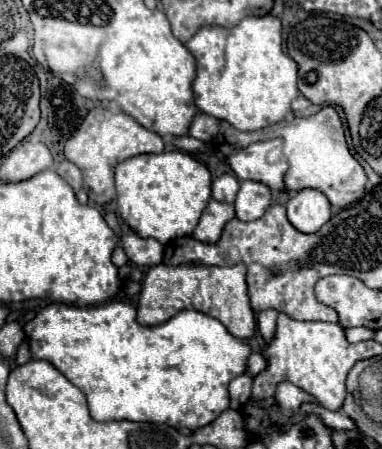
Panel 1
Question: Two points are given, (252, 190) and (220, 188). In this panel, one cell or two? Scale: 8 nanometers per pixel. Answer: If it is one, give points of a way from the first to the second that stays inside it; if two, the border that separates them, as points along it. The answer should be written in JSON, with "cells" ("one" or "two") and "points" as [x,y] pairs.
{"cells":"two","points":[[234,204],[238,191],[240,190],[240,181]]}

